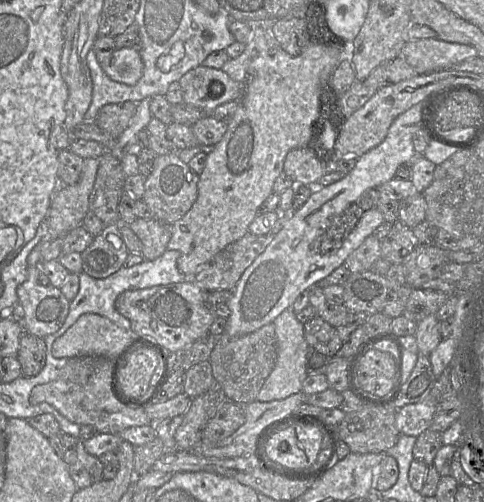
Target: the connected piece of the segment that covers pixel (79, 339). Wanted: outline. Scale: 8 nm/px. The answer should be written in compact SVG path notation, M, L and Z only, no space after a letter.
M95 313L81 315L78 320L53 343L52 353L57 359L85 355L111 359L135 336L106 317Z

